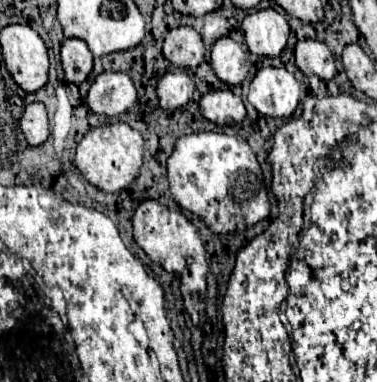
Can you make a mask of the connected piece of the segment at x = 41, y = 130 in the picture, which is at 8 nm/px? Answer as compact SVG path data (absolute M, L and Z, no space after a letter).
M34 102L26 106L24 116L20 118L20 128L28 140L30 146L42 146L48 140L48 114L46 106L40 102Z

